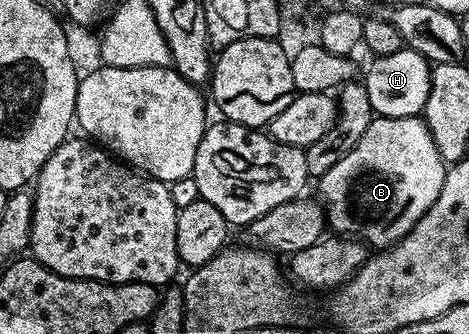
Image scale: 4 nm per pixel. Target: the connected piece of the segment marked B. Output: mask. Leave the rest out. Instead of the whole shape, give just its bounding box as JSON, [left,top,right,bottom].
[318,116,446,251]

